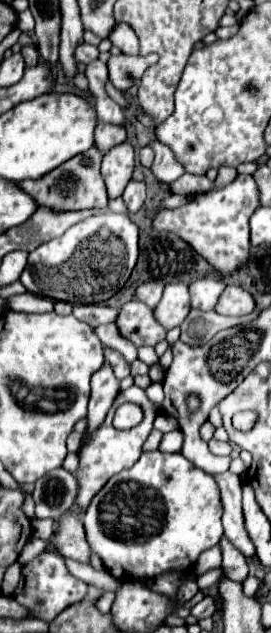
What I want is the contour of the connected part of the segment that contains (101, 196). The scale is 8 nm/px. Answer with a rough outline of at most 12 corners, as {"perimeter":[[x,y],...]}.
{"perimeter":[[88,152],[16,186],[40,208],[106,210],[102,154]]}

